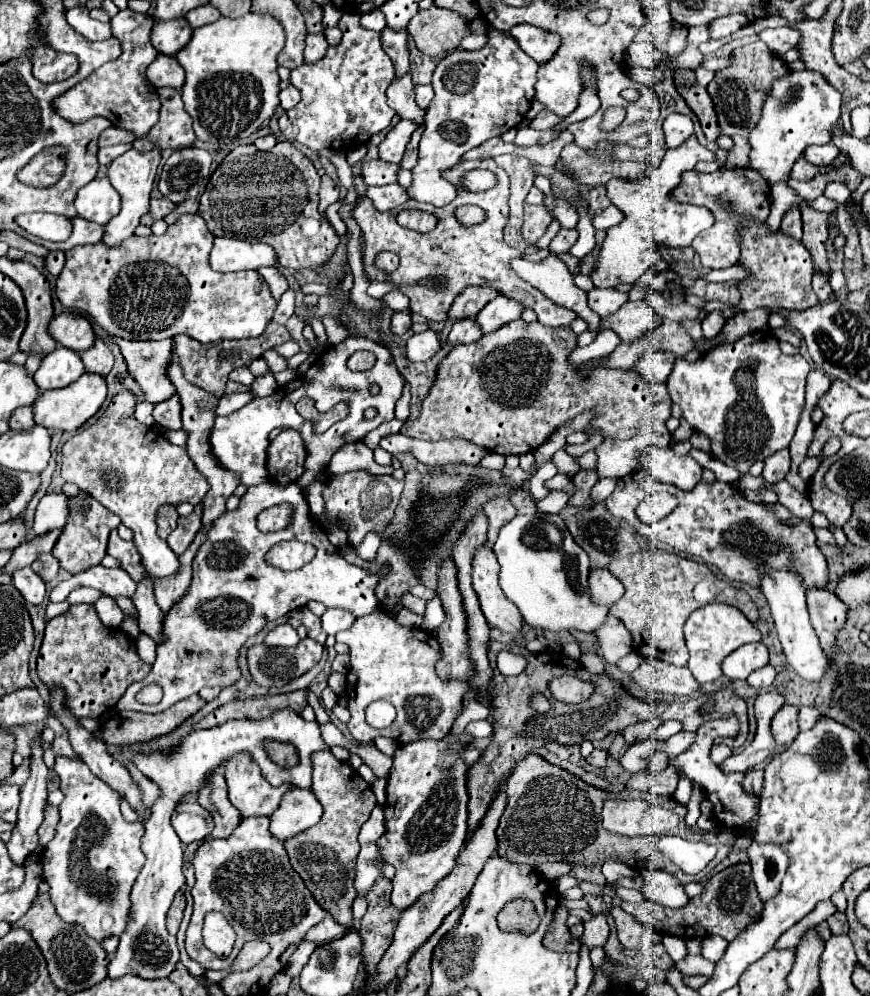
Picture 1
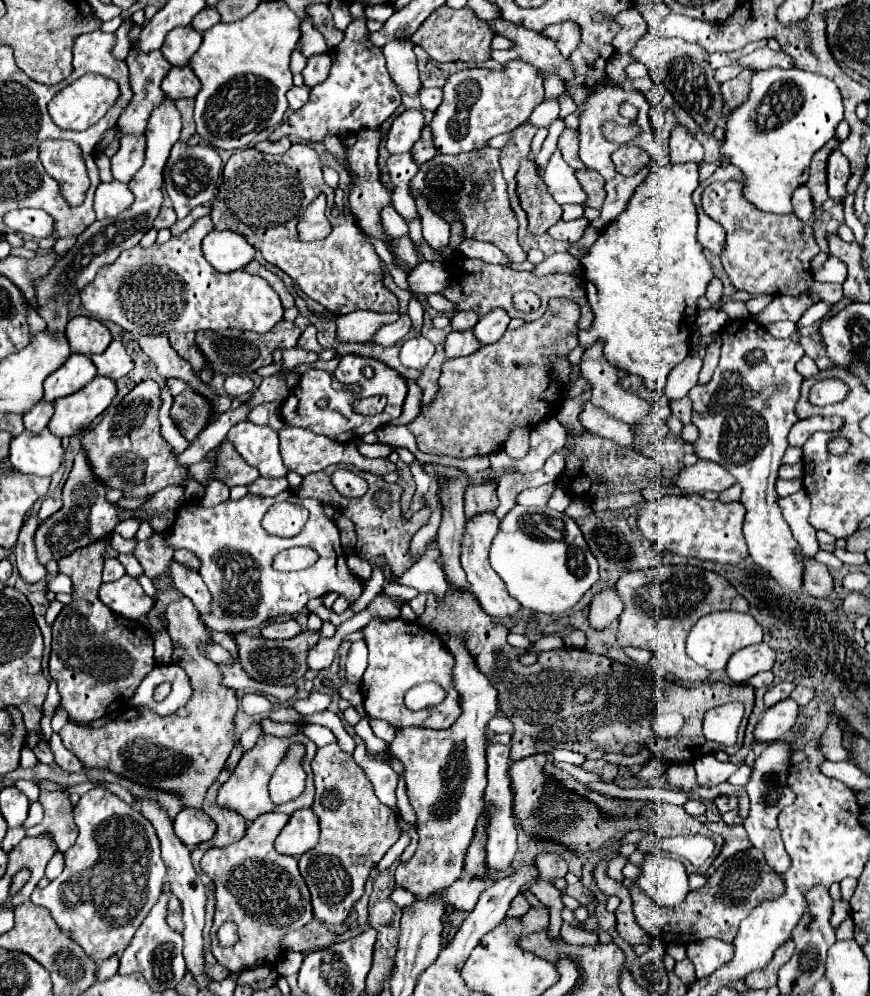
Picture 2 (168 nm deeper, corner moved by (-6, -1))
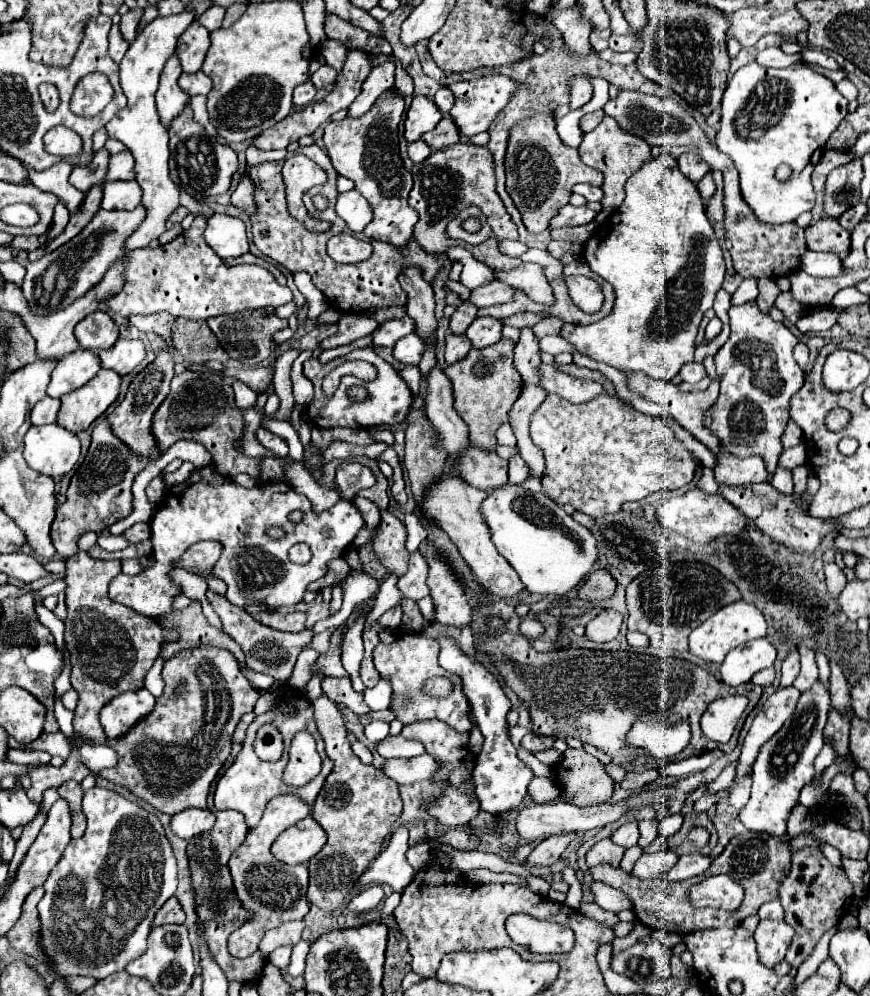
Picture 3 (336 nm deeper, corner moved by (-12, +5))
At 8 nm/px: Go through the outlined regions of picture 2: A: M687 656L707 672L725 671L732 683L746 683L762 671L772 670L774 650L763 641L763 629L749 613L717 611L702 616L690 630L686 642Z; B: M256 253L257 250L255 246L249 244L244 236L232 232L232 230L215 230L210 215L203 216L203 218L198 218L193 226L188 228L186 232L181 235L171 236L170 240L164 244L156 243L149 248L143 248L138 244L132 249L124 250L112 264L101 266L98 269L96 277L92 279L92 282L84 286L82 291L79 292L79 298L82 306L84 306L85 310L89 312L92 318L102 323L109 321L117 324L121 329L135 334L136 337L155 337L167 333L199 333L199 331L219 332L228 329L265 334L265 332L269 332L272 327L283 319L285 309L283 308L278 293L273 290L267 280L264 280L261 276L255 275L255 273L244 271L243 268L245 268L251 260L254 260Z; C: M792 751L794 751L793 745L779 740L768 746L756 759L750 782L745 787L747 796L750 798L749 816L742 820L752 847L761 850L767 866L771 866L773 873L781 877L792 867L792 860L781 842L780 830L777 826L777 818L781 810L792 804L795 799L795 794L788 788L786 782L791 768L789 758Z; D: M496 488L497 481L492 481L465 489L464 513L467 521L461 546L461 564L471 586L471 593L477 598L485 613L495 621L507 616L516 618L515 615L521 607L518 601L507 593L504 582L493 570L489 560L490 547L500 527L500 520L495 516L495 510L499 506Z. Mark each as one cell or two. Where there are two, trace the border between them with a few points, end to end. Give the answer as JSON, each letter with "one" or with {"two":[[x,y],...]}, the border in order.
{"A":{"two":[[763,641],[738,649],[729,658],[725,665],[725,670]]},"B":{"two":[[214,230],[212,229],[201,240],[200,246],[204,258],[220,272],[242,269]]},"C":"one","D":{"two":[[494,513],[478,513],[467,519]]}}

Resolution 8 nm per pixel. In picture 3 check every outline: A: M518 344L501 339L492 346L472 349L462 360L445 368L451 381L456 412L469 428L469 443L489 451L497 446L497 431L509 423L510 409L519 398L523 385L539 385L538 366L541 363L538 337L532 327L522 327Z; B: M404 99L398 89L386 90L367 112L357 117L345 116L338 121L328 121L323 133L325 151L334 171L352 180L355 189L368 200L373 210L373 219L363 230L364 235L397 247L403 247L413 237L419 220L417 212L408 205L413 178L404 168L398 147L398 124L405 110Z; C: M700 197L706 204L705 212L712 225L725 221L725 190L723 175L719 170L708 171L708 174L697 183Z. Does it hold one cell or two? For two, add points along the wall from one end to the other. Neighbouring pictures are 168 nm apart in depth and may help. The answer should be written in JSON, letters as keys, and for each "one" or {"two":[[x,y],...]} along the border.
{"A":{"two":[[515,345],[512,352],[512,363],[519,373],[523,384]]},"B":"one","C":{"two":[[711,171],[710,174],[715,184],[715,191],[705,203]]}}

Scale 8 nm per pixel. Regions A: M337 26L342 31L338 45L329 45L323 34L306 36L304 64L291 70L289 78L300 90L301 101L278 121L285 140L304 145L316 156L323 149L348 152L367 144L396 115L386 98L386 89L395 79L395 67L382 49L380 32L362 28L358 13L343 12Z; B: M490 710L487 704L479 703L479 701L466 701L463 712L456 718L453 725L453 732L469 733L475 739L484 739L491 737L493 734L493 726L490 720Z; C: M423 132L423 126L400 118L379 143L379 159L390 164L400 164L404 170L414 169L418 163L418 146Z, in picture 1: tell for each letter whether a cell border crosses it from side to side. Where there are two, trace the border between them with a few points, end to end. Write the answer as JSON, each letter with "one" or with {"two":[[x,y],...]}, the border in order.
{"A":{"two":[[329,45],[321,58],[312,63],[304,64]]},"B":{"two":[[489,719],[484,717],[472,720],[464,728],[465,731]]},"C":{"two":[[418,127],[411,133],[399,160],[400,163]]}}

